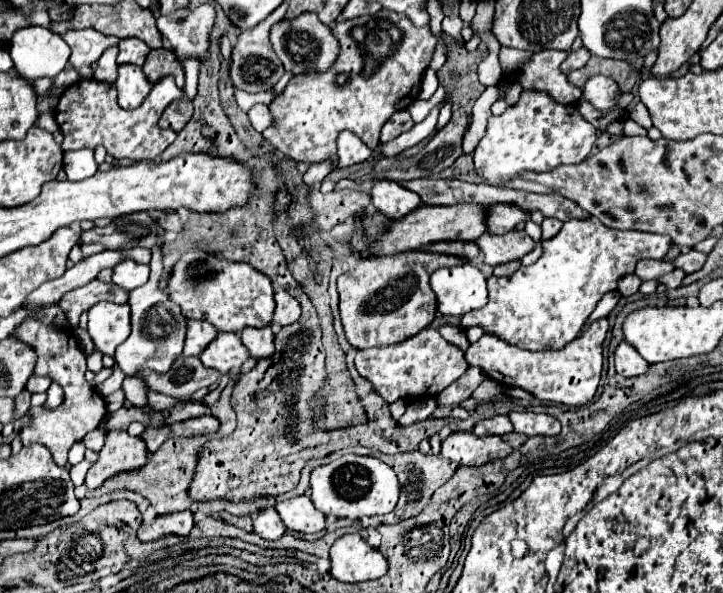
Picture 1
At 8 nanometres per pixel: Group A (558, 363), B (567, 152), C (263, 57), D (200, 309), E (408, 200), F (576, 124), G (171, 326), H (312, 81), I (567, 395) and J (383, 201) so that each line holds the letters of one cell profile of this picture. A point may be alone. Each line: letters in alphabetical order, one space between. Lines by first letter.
A I
B F
C
D
E J
G
H

